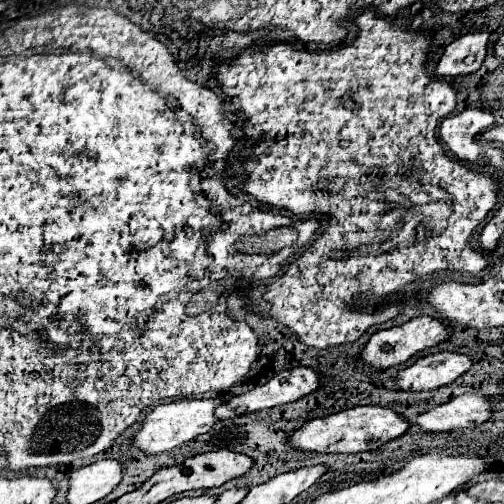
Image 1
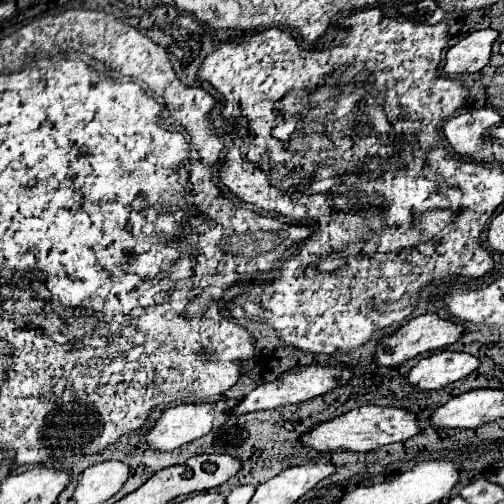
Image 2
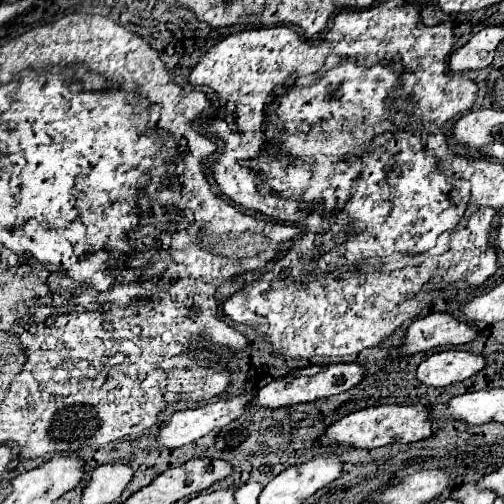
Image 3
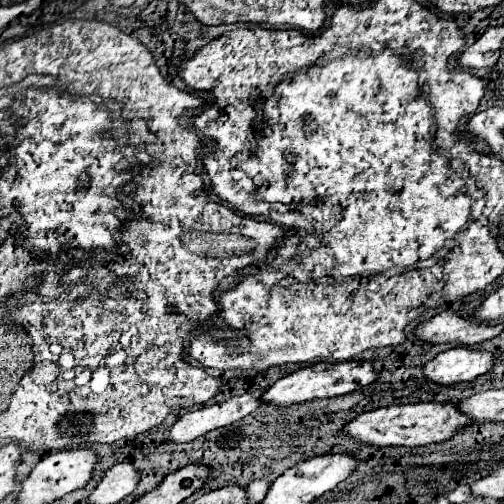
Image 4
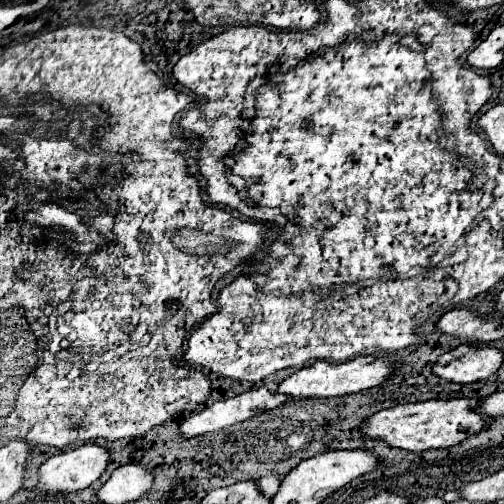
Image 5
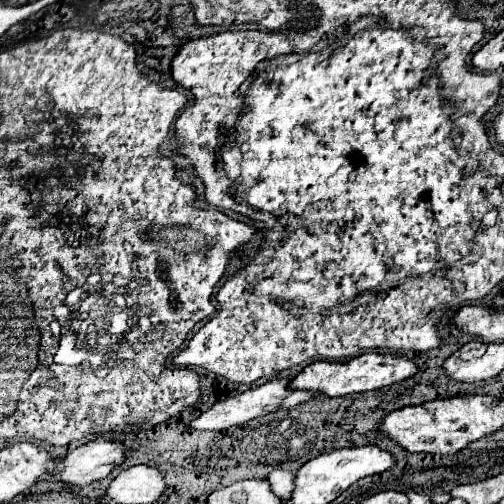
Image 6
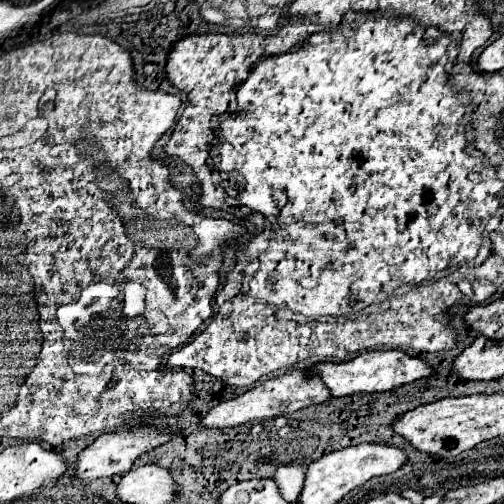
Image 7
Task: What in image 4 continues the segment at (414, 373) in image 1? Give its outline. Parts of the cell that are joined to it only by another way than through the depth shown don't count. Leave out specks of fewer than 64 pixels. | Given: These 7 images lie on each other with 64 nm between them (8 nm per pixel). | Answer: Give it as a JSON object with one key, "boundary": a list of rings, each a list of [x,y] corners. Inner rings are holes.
{"boundary":[[[452,348],[438,354],[424,366],[424,374],[438,384],[458,384],[470,382],[494,366],[494,354],[482,350],[468,350],[468,348]]]}

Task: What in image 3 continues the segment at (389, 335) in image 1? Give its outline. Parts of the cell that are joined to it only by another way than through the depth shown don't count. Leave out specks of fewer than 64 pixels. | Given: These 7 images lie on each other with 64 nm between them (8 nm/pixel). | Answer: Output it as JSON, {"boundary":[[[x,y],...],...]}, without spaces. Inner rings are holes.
{"boundary":[[[434,312],[426,318],[418,318],[406,332],[404,344],[398,352],[410,356],[420,350],[432,350],[436,346],[458,346],[472,342],[478,334],[478,328],[452,318],[446,312]]]}

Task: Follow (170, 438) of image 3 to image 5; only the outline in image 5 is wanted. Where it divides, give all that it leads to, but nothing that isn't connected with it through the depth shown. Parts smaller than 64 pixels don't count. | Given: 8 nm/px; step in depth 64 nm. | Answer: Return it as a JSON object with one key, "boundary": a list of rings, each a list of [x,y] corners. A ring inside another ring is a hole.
{"boundary":[[[270,382],[260,388],[248,390],[240,396],[234,396],[234,398],[228,398],[222,402],[214,402],[206,410],[186,418],[180,424],[180,434],[190,438],[196,434],[222,430],[222,428],[228,428],[236,422],[244,422],[246,418],[256,416],[264,410],[278,408],[290,400],[292,400],[290,396],[278,392],[278,382]]]}

